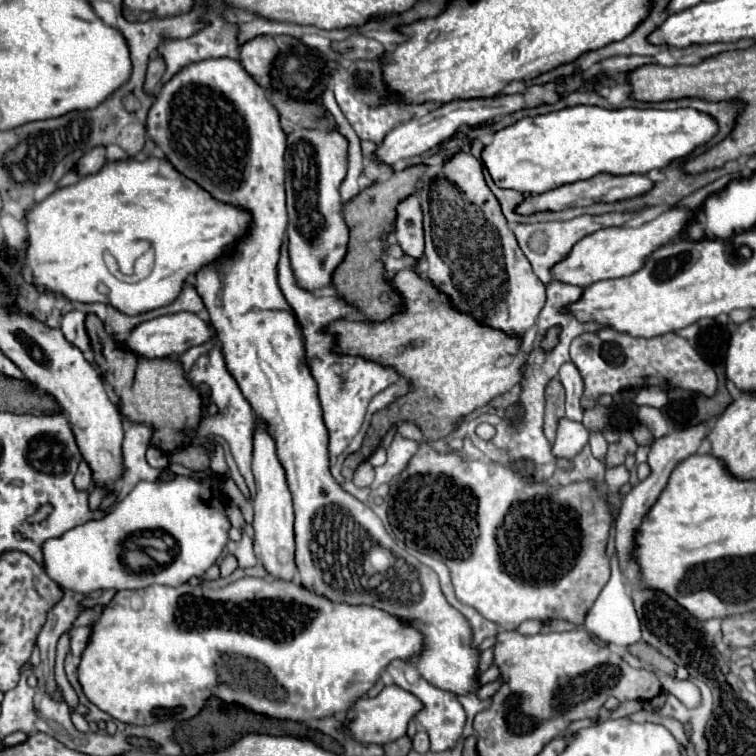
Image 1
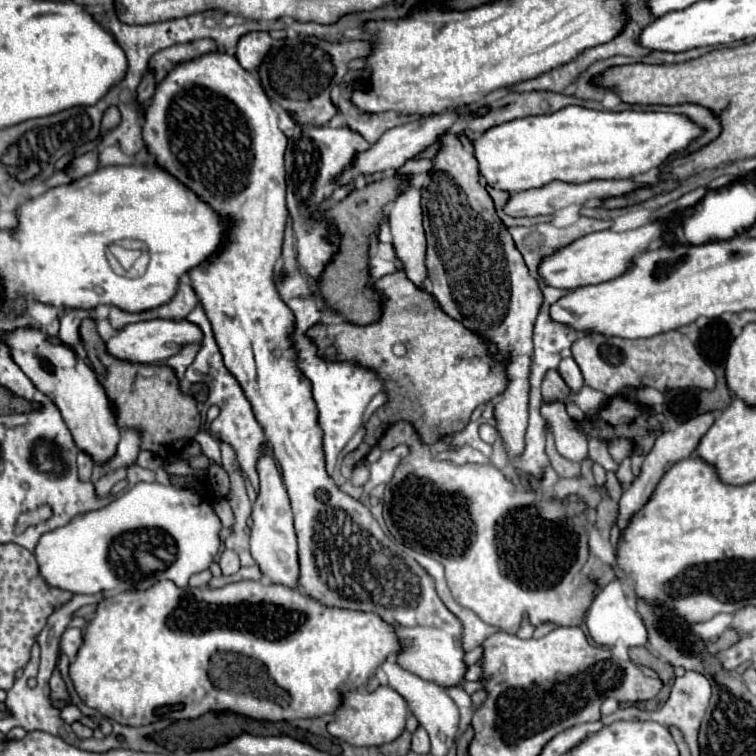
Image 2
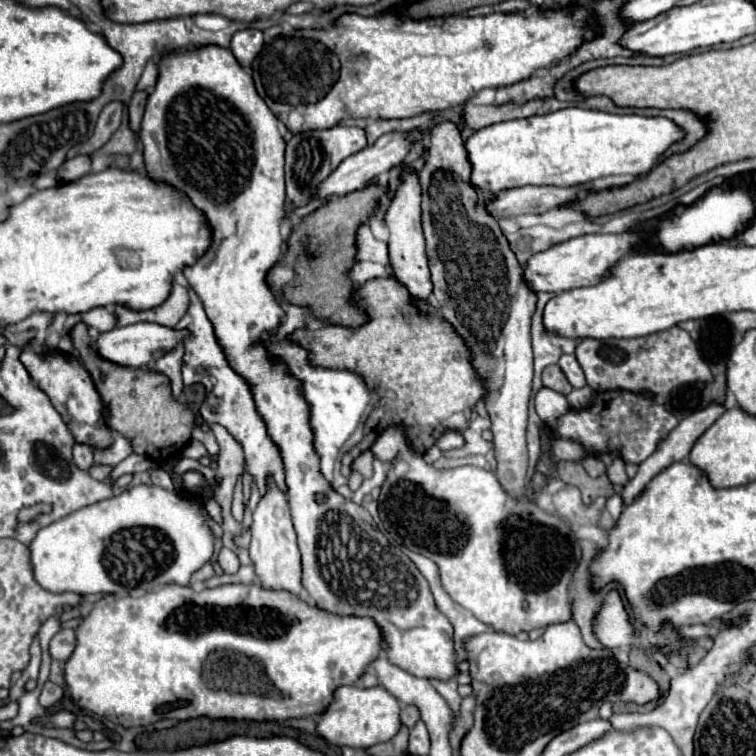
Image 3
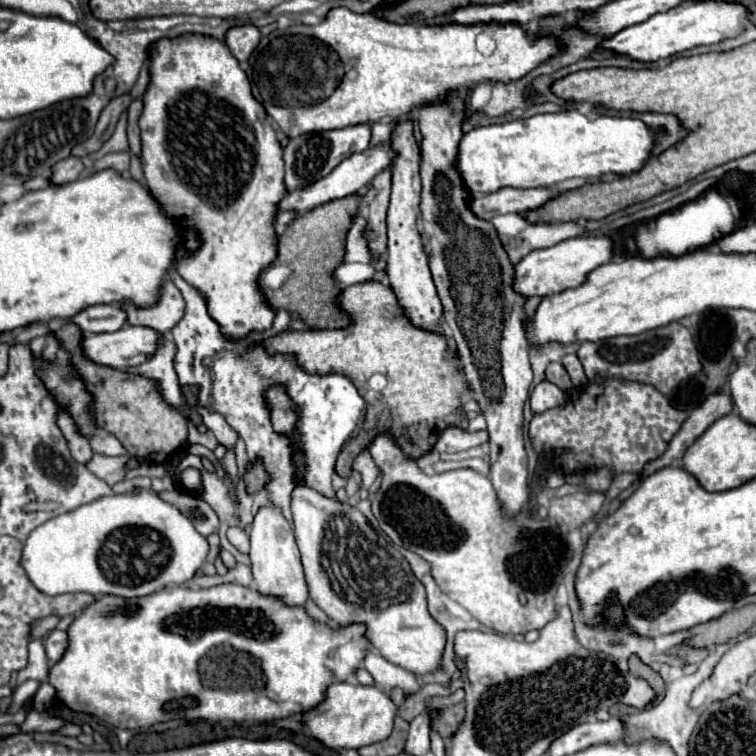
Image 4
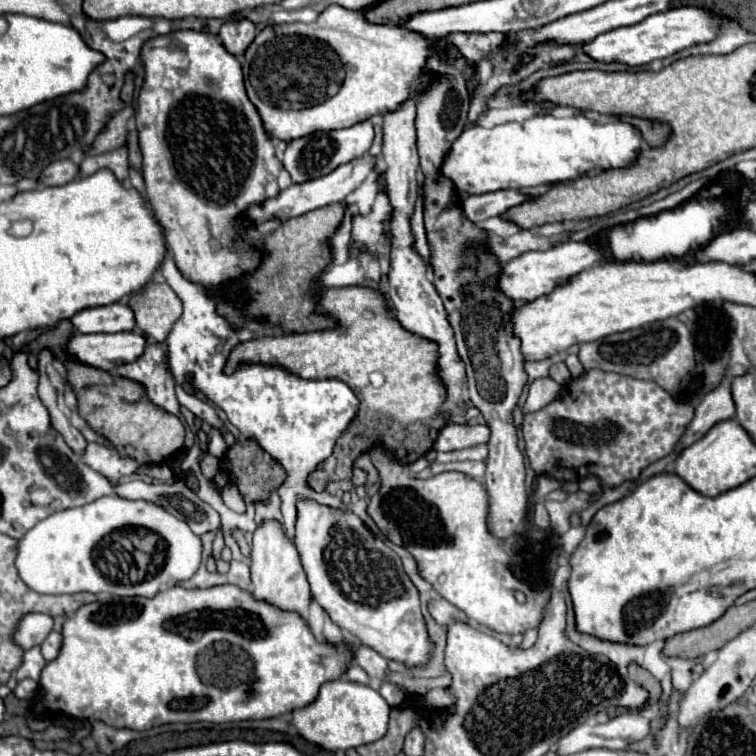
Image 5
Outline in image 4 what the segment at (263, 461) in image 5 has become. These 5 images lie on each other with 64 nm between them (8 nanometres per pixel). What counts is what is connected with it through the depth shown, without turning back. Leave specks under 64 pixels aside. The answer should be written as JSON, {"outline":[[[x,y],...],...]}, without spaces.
{"outline":[[[260,464],[250,466],[250,470],[246,472],[246,484],[248,484],[248,492],[262,490],[266,482],[268,482],[268,474],[264,472],[264,468],[262,468]]]}

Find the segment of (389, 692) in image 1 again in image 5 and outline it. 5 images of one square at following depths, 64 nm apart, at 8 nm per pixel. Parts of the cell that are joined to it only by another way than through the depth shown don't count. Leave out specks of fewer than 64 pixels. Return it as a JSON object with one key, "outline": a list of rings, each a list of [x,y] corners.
{"outline":[[[334,680],[320,688],[320,694],[312,704],[294,710],[292,726],[296,726],[296,730],[308,742],[336,752],[380,740],[388,732],[390,710],[390,704],[380,696],[378,690],[350,680]]]}

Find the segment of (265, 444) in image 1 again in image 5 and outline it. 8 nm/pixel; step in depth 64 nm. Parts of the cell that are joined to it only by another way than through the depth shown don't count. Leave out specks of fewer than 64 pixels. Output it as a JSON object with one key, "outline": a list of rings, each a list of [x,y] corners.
{"outline":[[[262,520],[252,538],[252,594],[258,600],[266,600],[276,608],[292,610],[308,618],[308,606],[312,600],[310,586],[300,564],[300,556],[292,540],[284,534],[284,528],[276,520]]]}

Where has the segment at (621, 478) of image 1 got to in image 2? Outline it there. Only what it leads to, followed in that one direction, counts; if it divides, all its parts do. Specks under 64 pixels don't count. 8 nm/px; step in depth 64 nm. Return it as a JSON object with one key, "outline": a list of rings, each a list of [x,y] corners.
{"outline":[[[592,438],[590,442],[588,442],[588,450],[590,450],[590,458],[596,462],[596,464],[600,464],[606,472],[616,472],[618,470],[618,464],[610,458],[610,454],[608,454],[608,444],[606,442],[602,442],[602,440],[598,440],[598,438]]]}

